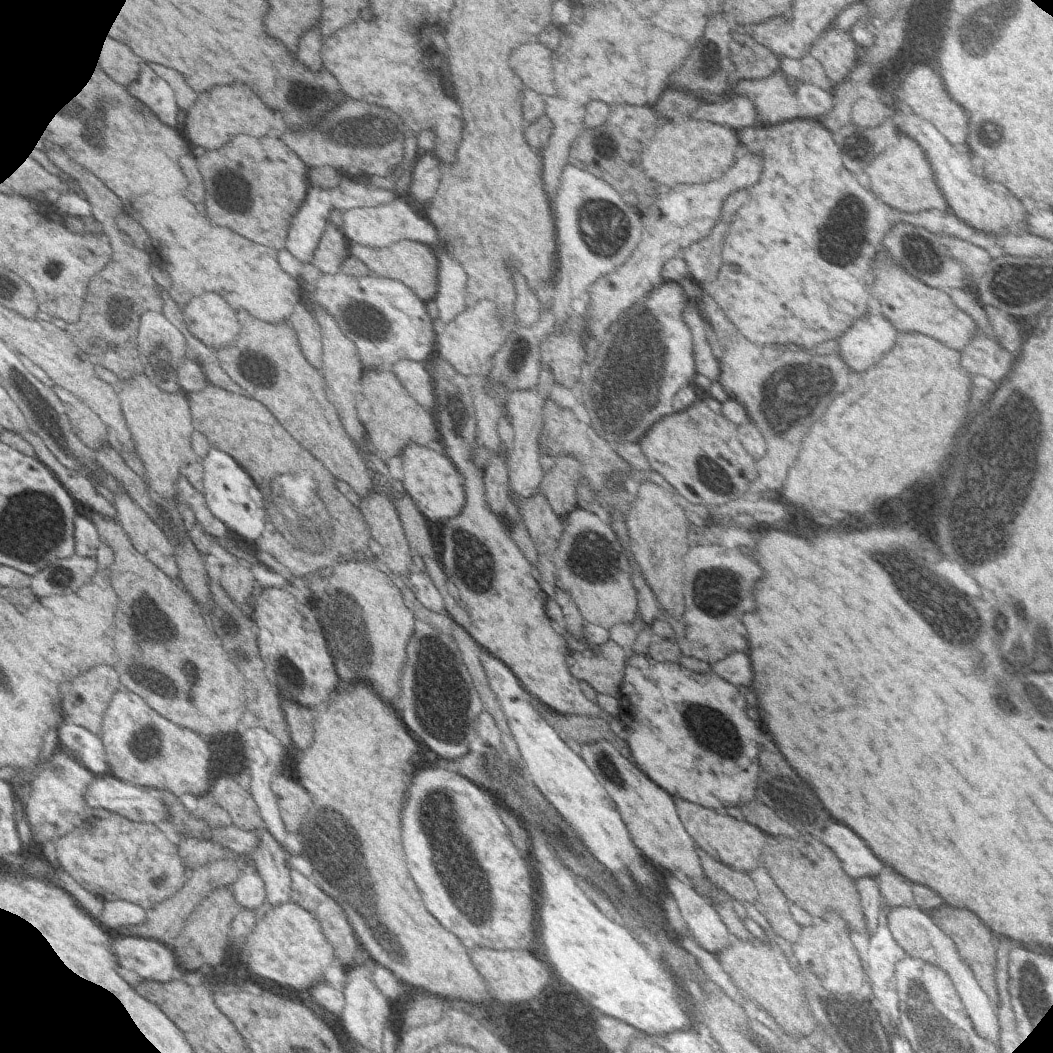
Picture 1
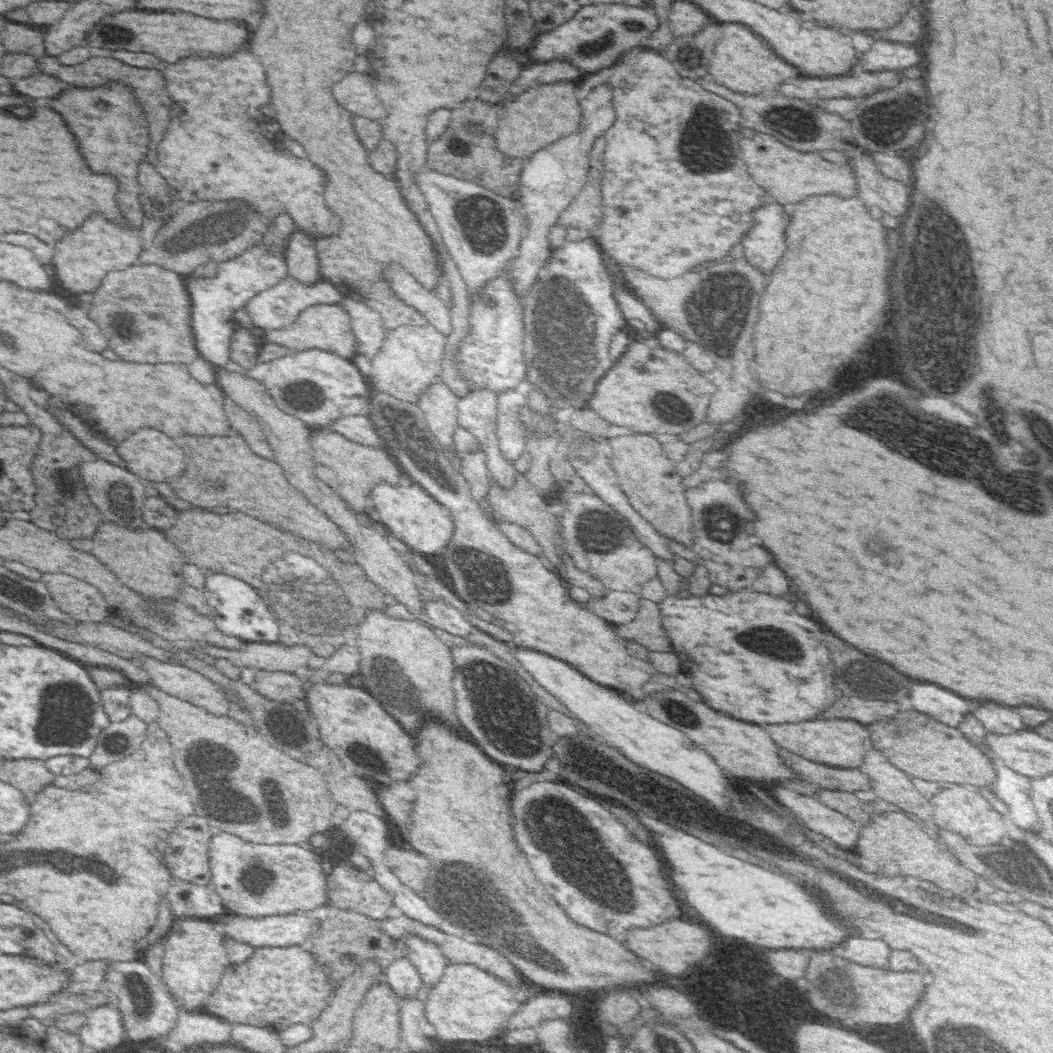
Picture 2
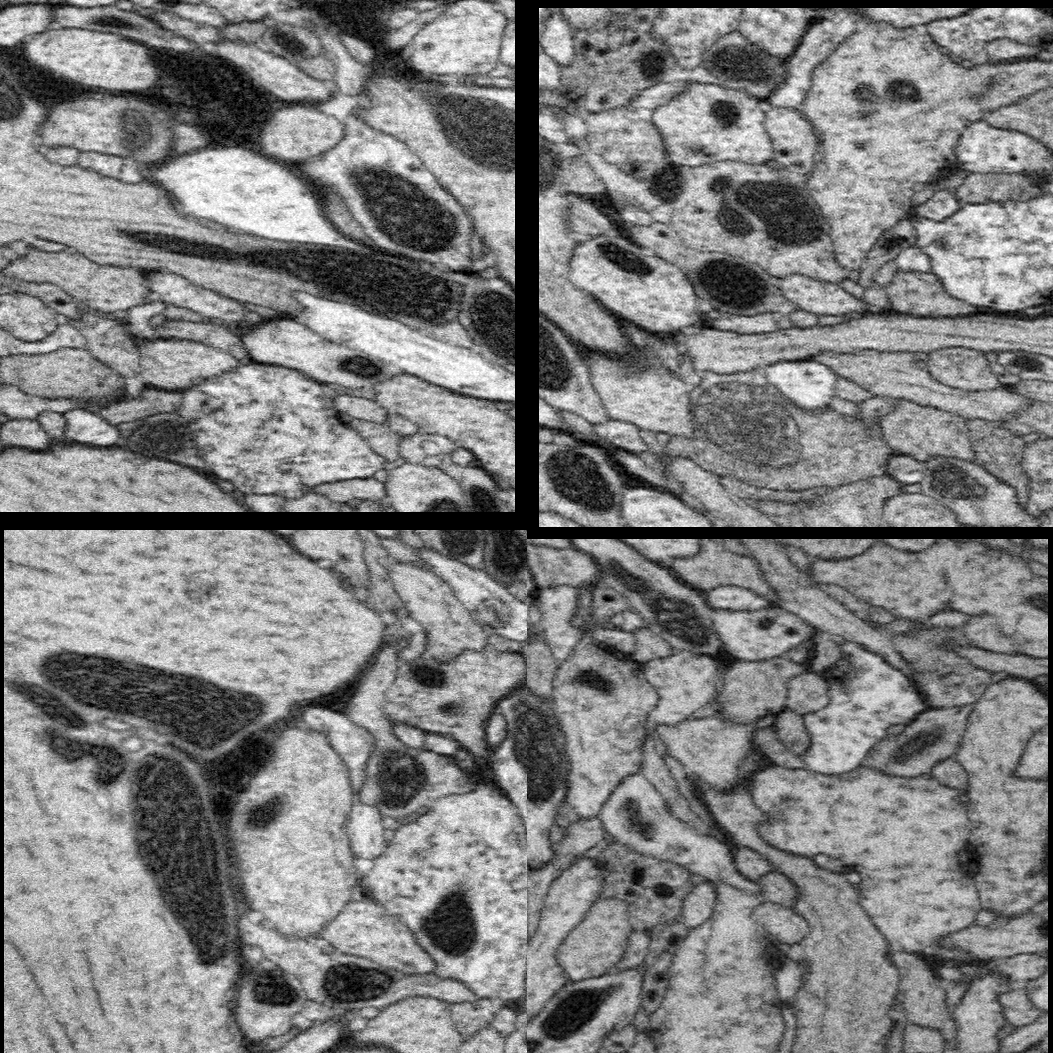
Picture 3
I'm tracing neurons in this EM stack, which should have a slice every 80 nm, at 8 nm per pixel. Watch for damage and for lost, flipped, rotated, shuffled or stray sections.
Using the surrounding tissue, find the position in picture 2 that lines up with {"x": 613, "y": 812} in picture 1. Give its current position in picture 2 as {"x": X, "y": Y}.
{"x": 713, "y": 759}

